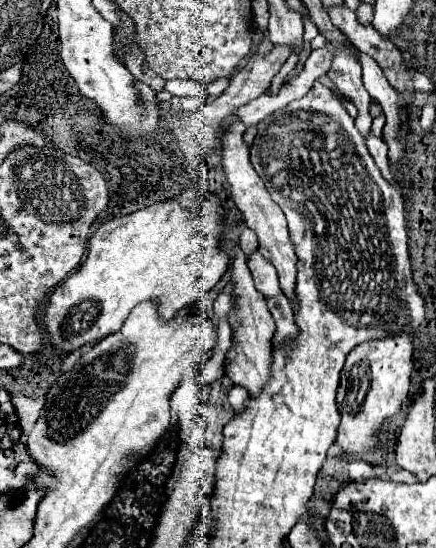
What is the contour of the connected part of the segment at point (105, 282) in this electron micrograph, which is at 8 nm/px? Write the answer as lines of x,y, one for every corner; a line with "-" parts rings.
186,189
174,201
154,203
136,213
100,225
100,229
90,239
88,257
82,267
64,283
60,283
46,303
42,323
50,335
48,345
56,351
56,355
80,351
84,345
96,343
120,331
130,311
142,301
154,301
158,305
160,319
168,321
180,309
202,299
220,281
220,277
226,273
226,265
230,263
226,253
220,251
222,213
224,209
214,195
200,195
196,189

